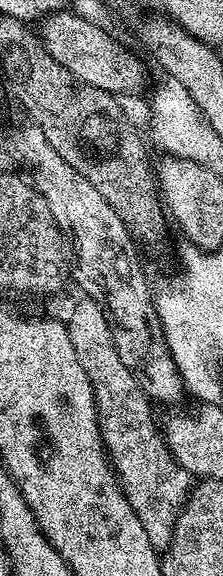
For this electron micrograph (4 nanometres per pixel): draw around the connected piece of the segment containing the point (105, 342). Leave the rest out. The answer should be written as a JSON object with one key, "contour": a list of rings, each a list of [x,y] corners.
{"contour":[[[82,298],[79,301],[70,312],[68,327],[72,346],[80,357],[84,372],[88,374],[88,382],[92,382],[92,390],[98,403],[98,425],[102,427],[102,441],[106,443],[106,451],[110,453],[110,463],[113,464],[114,471],[118,473],[118,480],[122,483],[122,493],[128,498],[132,510],[136,510],[140,522],[144,522],[144,530],[148,530],[148,538],[152,546],[164,550],[170,545],[178,515],[186,505],[187,496],[190,495],[192,476],[177,463],[170,452],[163,429],[154,421],[154,412],[150,409],[152,407],[150,397],[138,385],[138,379],[130,373],[128,366],[124,366],[114,345],[114,339],[110,337],[110,321],[107,320],[102,307],[89,298]]]}

